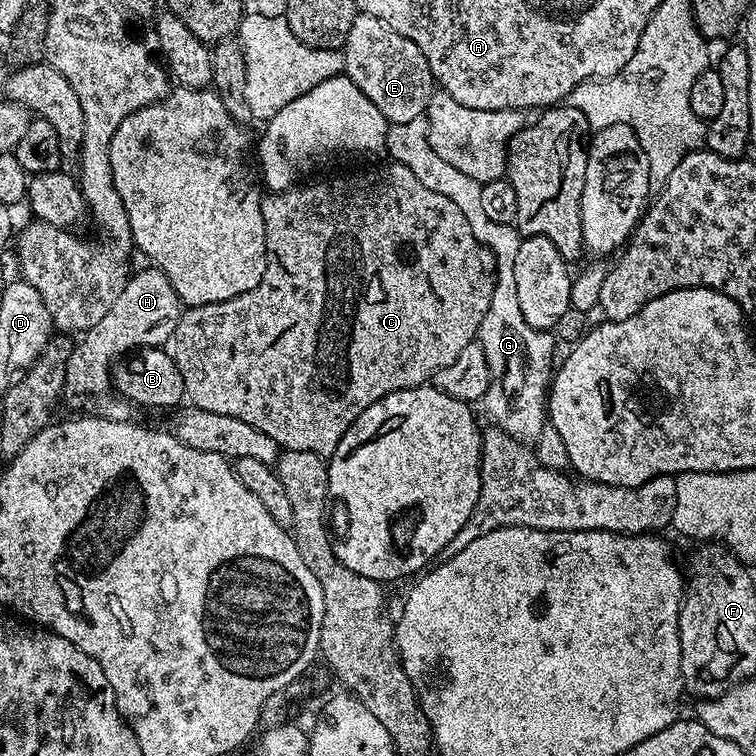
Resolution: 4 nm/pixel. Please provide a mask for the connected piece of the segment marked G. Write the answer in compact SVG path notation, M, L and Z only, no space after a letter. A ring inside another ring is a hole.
M425 115L410 118L410 122L393 124L388 129L386 152L395 163L406 166L406 170L414 173L414 178L426 186L426 190L434 190L438 194L450 198L458 210L462 210L466 222L470 222L470 230L474 230L474 238L482 246L490 250L496 259L496 285L494 298L490 298L490 310L486 310L486 318L482 318L482 326L478 343L482 346L482 354L486 354L486 362L490 366L493 385L484 397L483 407L488 407L492 415L491 423L515 440L536 442L543 433L546 423L546 405L554 363L552 355L558 349L558 341L551 331L532 328L522 318L522 310L518 306L518 286L514 286L514 258L518 255L518 246L522 239L515 224L494 222L486 214L482 206L482 184L464 174L441 157L430 146L427 138L427 118Z

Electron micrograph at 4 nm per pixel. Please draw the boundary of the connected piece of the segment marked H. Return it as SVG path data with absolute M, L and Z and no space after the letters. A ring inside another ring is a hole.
M155 266L147 267L141 272L133 271L129 275L122 294L118 294L118 299L114 301L114 306L110 306L110 311L103 316L102 322L97 322L89 332L83 333L73 343L72 353L66 362L66 389L69 393L73 392L76 396L103 397L107 393L104 391L113 387L112 373L117 361L139 349L158 348L171 341L182 313L182 301L174 286L170 286L170 278L166 278L164 272Z

